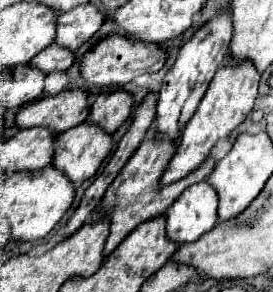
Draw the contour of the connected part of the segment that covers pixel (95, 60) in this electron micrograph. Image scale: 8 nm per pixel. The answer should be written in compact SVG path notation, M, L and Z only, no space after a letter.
M109 34L105 40L101 40L95 50L89 50L81 60L81 76L87 84L127 84L133 78L147 74L147 72L159 72L165 66L167 52L159 44L139 42L133 38L127 38L123 34Z

